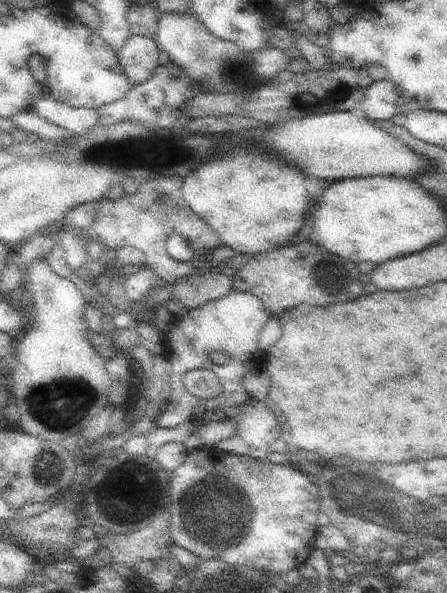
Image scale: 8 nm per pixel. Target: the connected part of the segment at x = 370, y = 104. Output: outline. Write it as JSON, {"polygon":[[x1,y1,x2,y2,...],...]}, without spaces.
{"polygon":[[390,78,372,81,364,91,364,99,360,103,361,113,377,120,391,120,401,110,397,105,399,95]]}

